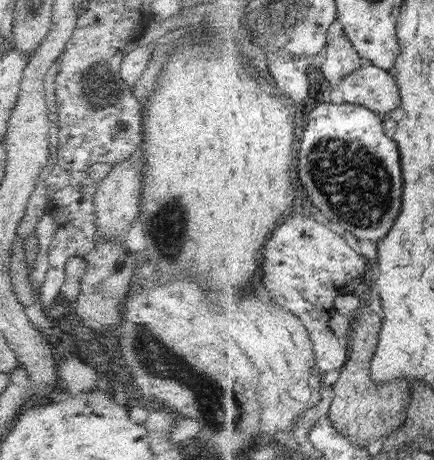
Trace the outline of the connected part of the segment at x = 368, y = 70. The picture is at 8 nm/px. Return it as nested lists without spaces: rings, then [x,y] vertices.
[[[370,62],[337,83],[346,102],[387,113],[403,105],[403,93],[394,71]]]

